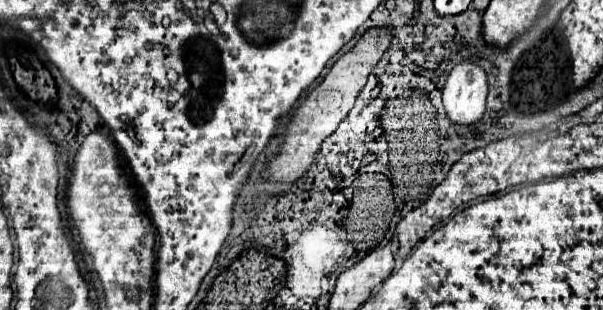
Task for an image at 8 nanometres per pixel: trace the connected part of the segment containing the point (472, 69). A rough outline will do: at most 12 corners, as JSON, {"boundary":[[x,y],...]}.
{"boundary":[[459,61],[447,75],[443,105],[453,123],[477,123],[487,73]]}

